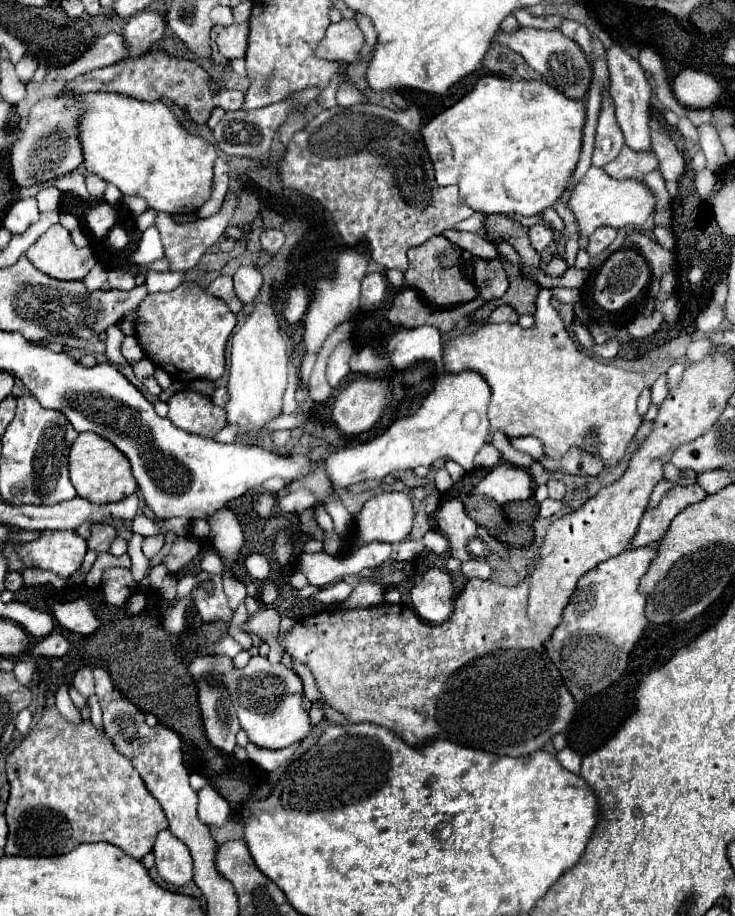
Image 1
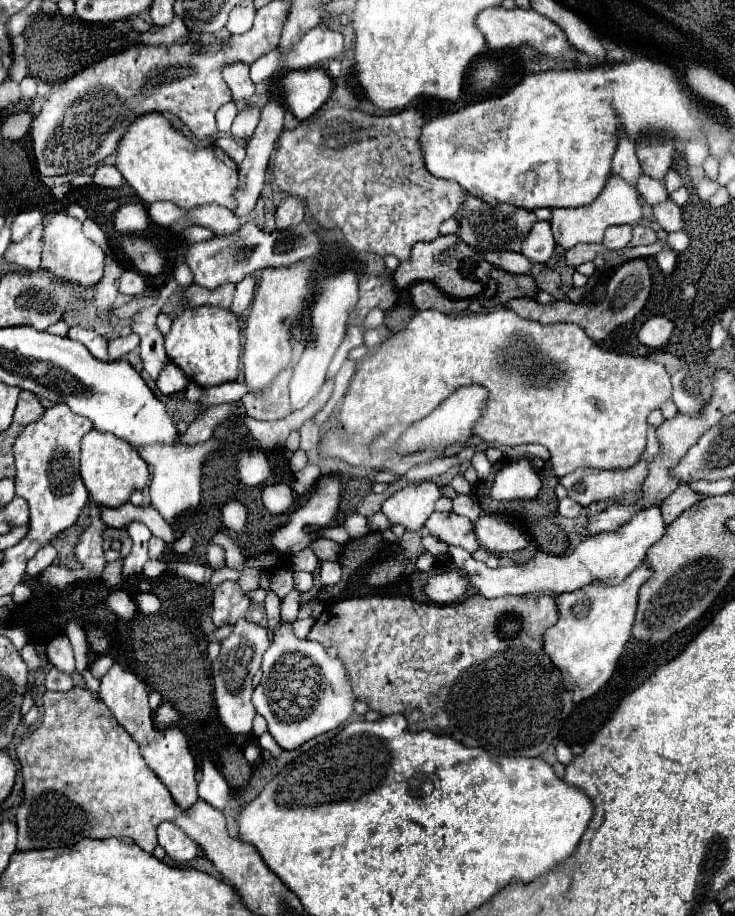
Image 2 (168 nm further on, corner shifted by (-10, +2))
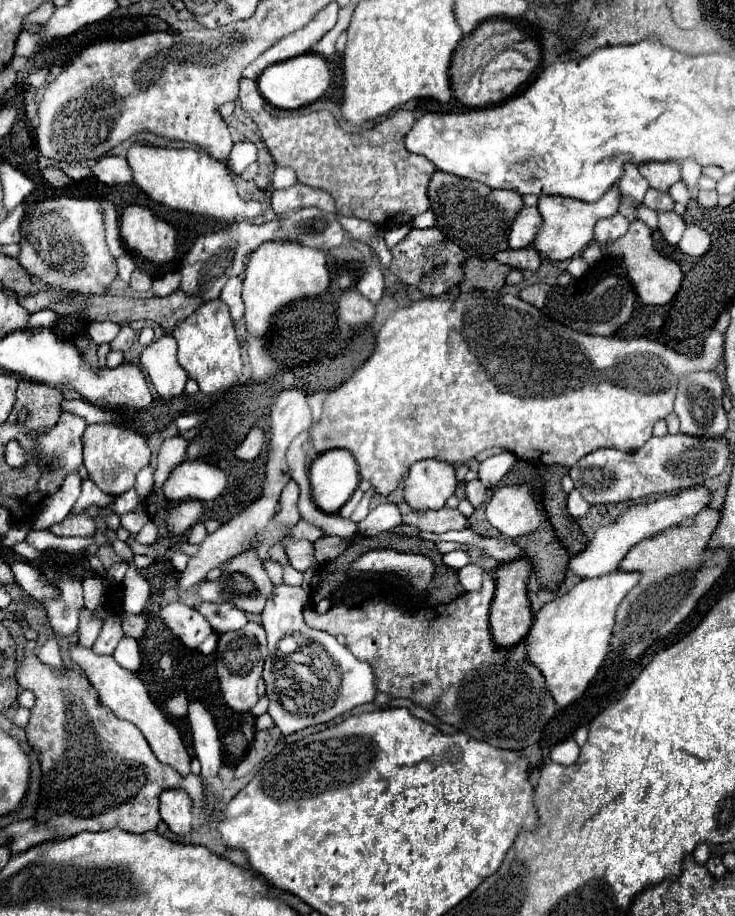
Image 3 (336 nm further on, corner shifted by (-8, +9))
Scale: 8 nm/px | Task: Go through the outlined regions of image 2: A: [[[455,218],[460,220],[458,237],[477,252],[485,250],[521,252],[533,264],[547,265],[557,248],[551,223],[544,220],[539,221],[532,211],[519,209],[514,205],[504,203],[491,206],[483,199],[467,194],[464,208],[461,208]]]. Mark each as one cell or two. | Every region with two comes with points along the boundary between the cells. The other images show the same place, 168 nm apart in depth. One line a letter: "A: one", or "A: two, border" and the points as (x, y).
A: two, border (538, 221), (523, 238), (521, 251)

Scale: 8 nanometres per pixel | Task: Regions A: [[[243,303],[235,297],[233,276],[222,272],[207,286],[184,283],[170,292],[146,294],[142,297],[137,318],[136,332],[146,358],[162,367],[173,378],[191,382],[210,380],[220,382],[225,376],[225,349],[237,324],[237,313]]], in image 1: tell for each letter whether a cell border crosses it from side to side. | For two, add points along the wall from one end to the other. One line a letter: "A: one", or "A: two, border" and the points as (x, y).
A: two, border (204, 287), (207, 292), (220, 299), (235, 314)

